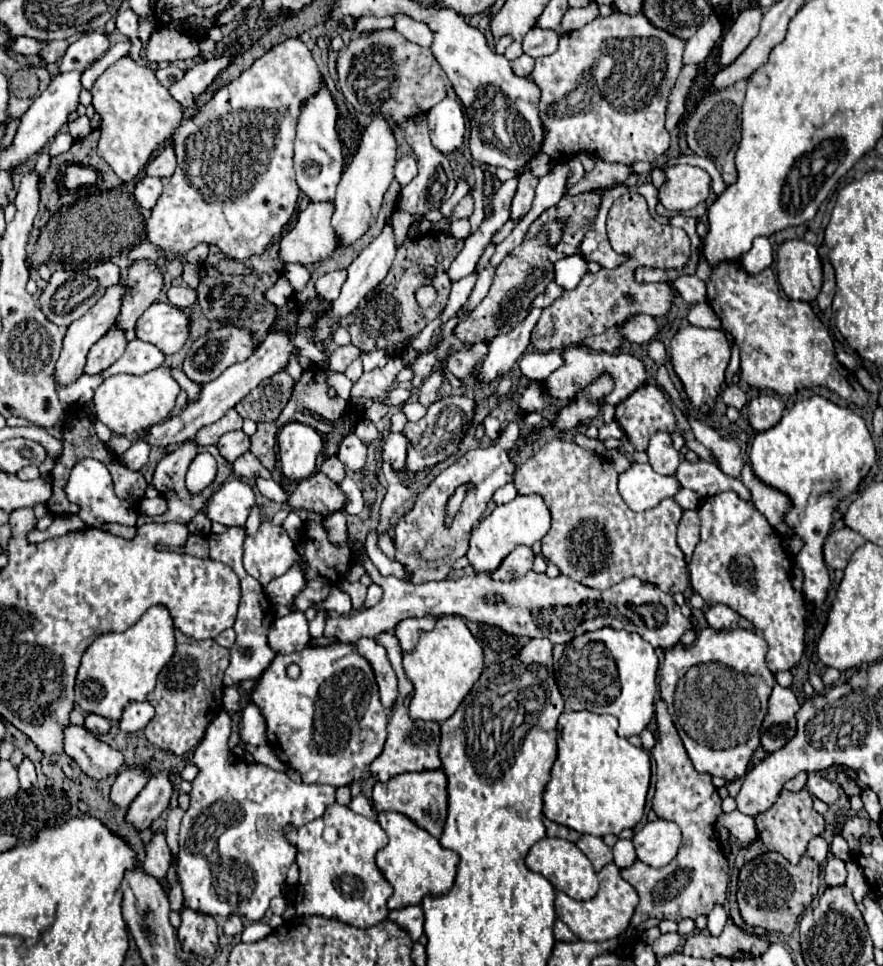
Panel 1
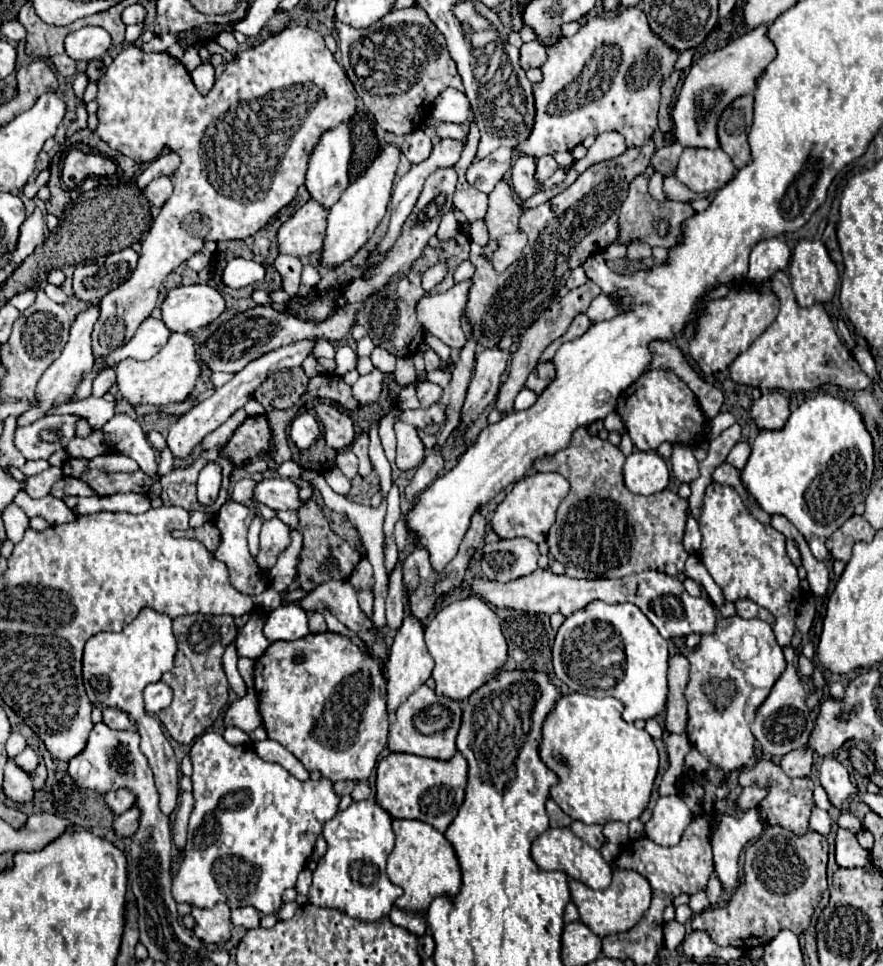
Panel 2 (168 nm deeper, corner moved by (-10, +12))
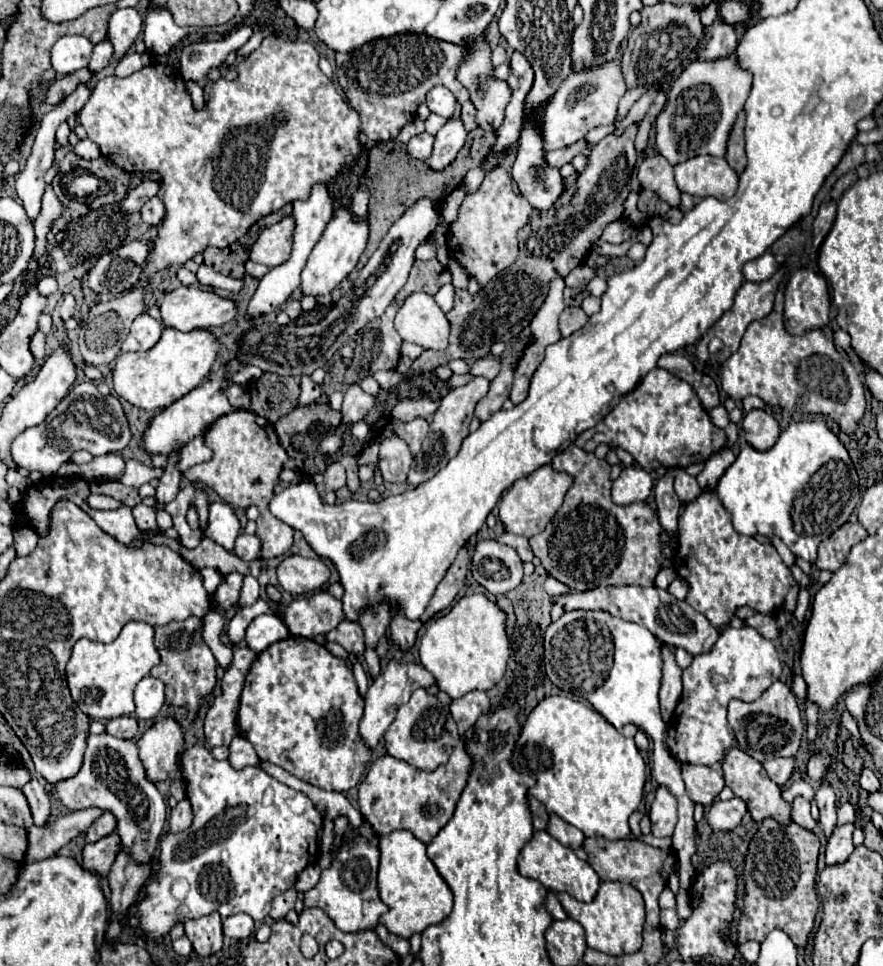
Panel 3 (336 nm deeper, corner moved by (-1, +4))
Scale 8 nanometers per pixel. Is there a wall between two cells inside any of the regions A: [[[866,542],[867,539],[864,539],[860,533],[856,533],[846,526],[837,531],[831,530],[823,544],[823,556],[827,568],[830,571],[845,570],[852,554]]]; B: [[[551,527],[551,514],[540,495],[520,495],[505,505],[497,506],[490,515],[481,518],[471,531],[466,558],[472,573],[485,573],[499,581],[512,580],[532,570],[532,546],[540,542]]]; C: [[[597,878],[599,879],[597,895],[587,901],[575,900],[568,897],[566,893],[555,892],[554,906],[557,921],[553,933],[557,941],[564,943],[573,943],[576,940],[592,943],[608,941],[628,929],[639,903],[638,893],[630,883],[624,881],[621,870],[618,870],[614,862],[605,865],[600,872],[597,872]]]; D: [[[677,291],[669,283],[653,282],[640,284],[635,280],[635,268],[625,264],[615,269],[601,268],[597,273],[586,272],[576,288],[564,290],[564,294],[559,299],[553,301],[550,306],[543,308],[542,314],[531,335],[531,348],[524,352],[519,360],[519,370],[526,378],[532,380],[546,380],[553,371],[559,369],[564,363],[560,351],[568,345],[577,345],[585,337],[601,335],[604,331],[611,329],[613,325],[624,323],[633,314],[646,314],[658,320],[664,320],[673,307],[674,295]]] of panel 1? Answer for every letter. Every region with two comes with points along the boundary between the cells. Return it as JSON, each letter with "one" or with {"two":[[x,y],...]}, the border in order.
{"A":"one","B":{"two":[[530,548],[527,545],[519,544],[500,562],[491,574]]},"C":{"two":[[557,919],[559,918],[577,939]]},"D":{"two":[[531,348],[541,351],[552,349],[559,351]]}}

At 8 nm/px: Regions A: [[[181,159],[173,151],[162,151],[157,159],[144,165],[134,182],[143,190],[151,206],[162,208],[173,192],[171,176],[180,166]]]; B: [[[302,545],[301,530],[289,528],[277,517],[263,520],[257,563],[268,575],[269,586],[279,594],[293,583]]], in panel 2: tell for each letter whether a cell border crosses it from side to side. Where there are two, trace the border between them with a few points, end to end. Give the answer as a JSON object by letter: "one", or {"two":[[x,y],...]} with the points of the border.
{"A":{"two":[[170,178],[167,175],[158,176],[143,190]]},"B":{"two":[[290,528],[289,543],[277,555],[277,559],[268,574]]}}

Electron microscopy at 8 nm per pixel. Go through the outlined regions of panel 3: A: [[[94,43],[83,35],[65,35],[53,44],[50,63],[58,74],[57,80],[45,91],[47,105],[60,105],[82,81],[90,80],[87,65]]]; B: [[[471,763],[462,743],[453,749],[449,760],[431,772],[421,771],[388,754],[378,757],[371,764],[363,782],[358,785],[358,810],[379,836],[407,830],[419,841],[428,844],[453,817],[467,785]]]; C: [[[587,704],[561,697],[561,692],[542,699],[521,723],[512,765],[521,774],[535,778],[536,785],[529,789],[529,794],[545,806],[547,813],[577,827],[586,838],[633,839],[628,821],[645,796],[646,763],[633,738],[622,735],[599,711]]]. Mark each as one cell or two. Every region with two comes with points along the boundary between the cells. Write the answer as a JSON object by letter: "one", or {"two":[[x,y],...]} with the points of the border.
{"A":{"two":[[86,68],[79,68],[74,72],[58,77]]},"B":"one","C":"one"}

